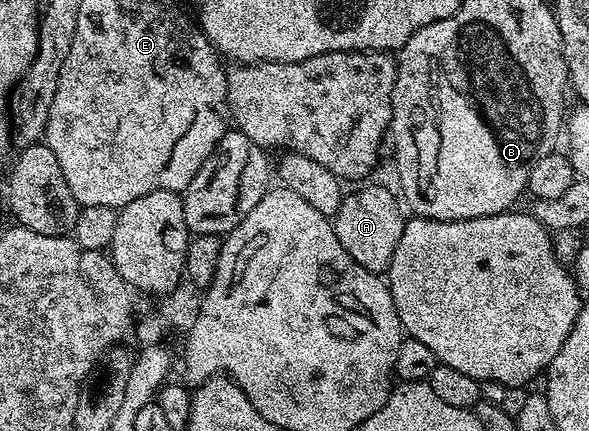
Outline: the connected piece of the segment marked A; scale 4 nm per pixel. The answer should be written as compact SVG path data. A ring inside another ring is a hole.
M376 183L360 187L357 191L349 190L338 213L331 216L332 228L338 241L342 241L342 249L346 249L346 253L350 253L350 257L354 257L354 261L367 271L387 272L394 249L398 249L398 240L402 237L406 215L397 192L393 188L392 191Z

